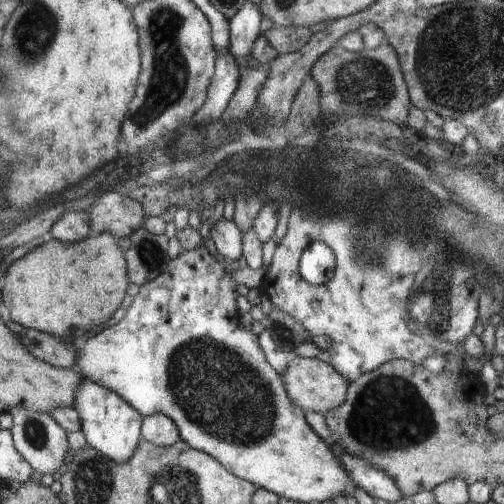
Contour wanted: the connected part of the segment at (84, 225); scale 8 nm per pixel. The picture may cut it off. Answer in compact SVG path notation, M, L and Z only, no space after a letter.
M66 211L49 231L54 239L78 242L92 234L90 219L86 211Z

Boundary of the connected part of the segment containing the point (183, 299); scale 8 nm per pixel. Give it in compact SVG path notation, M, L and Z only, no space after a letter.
M202 244L192 250L183 249L174 260L168 262L166 268L164 268L164 271L158 277L148 280L146 284L139 286L138 295L133 298L130 308L126 310L126 316L116 326L110 326L110 328L102 330L94 338L88 338L86 341L78 341L79 357L75 369L82 376L99 383L100 386L105 386L108 387L108 390L116 391L116 394L119 394L135 407L140 414L144 416L165 414L176 423L181 439L186 444L213 456L222 466L226 467L226 470L230 474L236 475L238 478L276 493L279 497L286 497L299 503L322 503L324 500L336 500L336 498L342 501L348 494L352 495L352 491L354 490L348 473L332 452L331 447L312 430L312 427L305 419L303 410L299 406L296 406L287 395L282 376L270 366L264 351L260 348L259 335L254 334L251 330L242 329L240 326L241 315L236 307L236 299L239 297L239 294L236 292L236 286L241 282L247 282L250 289L254 287L260 288L263 275L266 274L267 270L261 267L256 271L247 269L240 274L232 270L226 272L226 268L213 255L207 246Z

